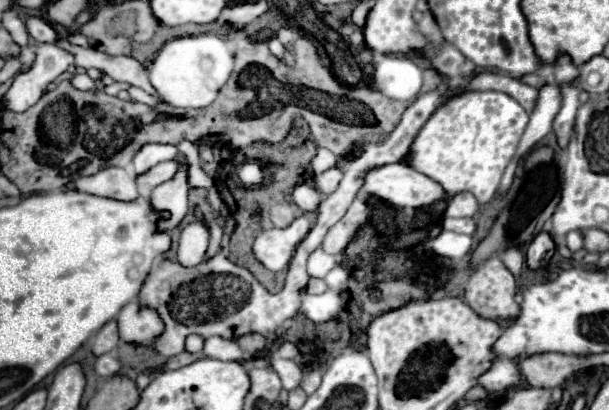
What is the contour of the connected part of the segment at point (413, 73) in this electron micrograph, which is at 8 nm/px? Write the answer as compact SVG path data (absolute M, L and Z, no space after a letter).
M382 57L376 63L374 87L394 101L412 103L422 87L422 69L410 57Z

